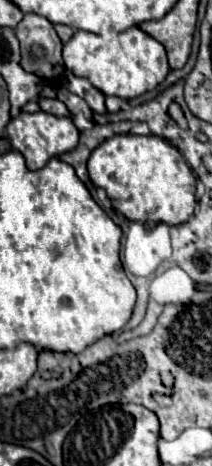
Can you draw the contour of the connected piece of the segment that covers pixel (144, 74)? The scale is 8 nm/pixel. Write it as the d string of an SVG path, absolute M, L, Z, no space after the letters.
M132 27L110 37L100 37L88 31L76 31L74 37L64 45L62 55L64 65L70 73L88 79L104 95L114 95L122 99L134 99L154 89L166 79L170 71L162 43L142 33L138 27Z

